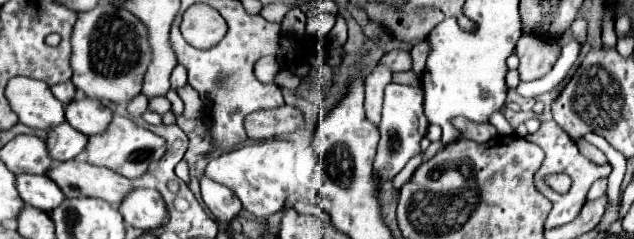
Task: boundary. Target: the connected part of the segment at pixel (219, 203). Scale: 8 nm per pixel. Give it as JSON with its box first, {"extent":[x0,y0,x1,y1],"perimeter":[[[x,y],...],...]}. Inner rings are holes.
{"extent":[200,174,242,222],"perimeter":[[[202,174],[200,184],[202,184],[202,200],[218,220],[230,222],[242,210],[234,192],[230,192],[226,186],[208,180],[206,174]]]}

